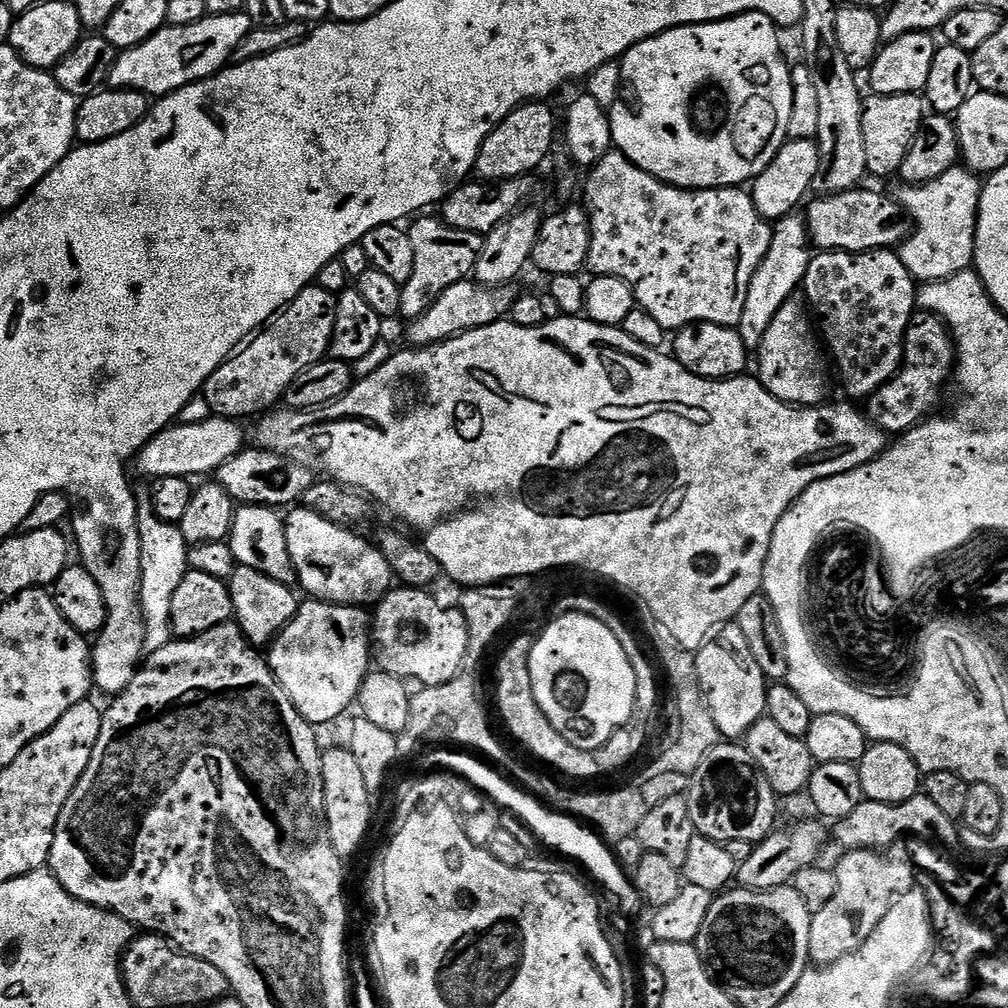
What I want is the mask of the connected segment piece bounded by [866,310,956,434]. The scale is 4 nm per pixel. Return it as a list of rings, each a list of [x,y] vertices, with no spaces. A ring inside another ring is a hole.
[[[913,312],[904,339],[904,361],[894,378],[868,397],[868,419],[875,422],[886,434],[903,434],[917,428],[939,409],[936,407],[940,404],[940,395],[943,394],[948,380],[950,384],[953,379],[955,363],[956,345],[947,324],[935,312]]]

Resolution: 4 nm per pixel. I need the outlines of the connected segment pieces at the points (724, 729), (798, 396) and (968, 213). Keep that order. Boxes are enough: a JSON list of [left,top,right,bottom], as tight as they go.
[[695,622,770,742],[758,298,829,406],[898,166,982,282]]

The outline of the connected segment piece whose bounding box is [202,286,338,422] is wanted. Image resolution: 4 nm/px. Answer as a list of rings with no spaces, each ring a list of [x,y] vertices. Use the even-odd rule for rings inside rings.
[[[304,288],[267,327],[257,331],[243,347],[224,360],[202,389],[212,416],[244,422],[247,416],[259,417],[275,409],[275,404],[285,399],[290,382],[329,355],[337,299],[337,293],[325,288]]]

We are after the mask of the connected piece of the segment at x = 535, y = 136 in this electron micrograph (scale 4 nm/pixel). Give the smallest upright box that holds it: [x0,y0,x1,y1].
[475,102,558,181]

